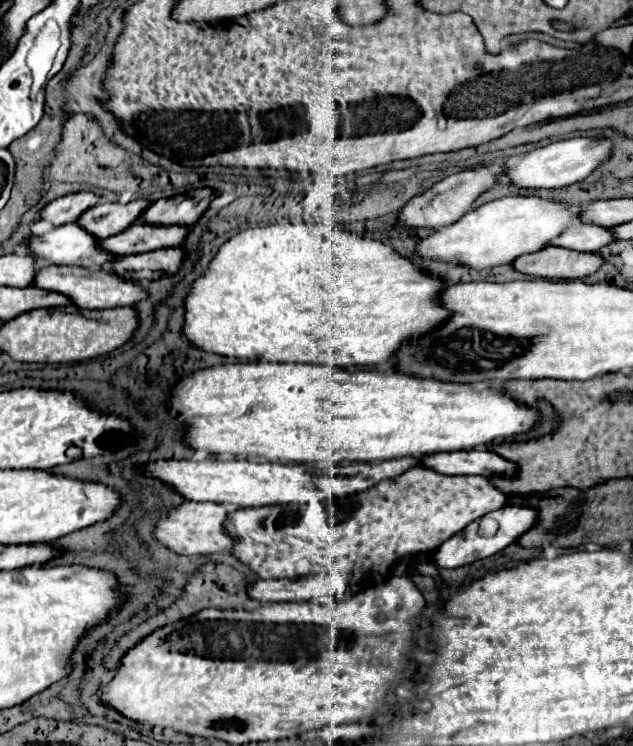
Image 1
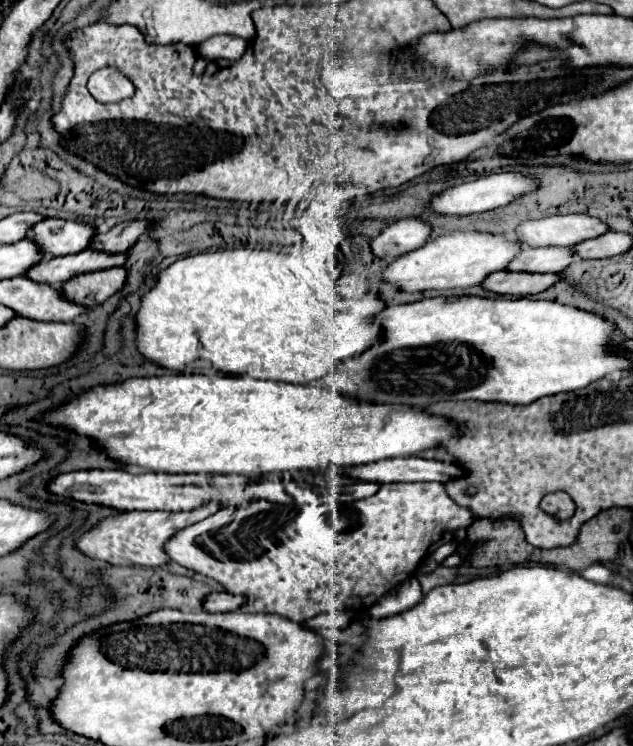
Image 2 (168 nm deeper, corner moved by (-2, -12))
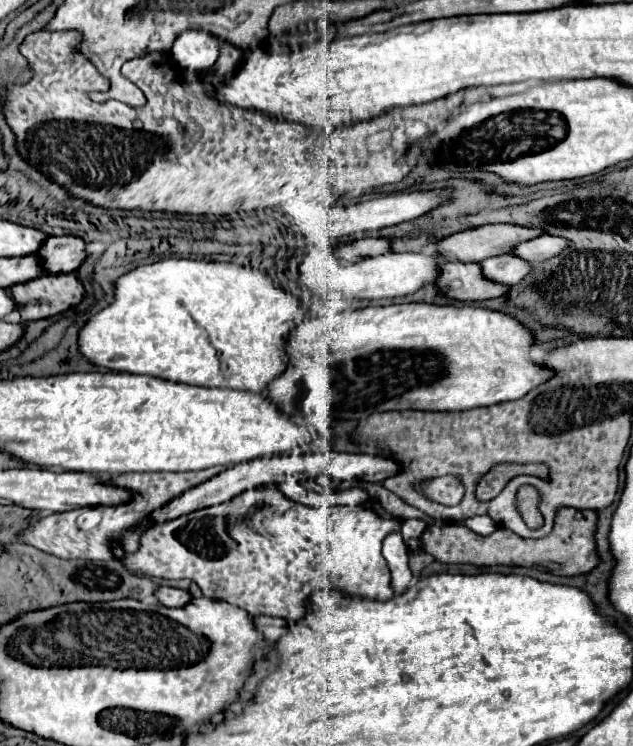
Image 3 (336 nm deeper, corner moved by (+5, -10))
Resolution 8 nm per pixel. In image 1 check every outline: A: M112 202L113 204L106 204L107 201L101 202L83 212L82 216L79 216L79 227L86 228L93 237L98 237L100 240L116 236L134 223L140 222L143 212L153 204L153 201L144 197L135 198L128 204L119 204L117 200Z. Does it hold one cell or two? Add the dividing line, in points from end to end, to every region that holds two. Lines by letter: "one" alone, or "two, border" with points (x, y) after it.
A: one

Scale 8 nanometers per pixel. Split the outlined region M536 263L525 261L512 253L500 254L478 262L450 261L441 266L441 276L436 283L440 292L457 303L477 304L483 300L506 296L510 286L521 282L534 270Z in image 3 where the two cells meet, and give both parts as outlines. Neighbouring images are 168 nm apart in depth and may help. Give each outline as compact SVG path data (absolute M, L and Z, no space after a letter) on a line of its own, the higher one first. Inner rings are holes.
M512 253L486 258L480 264L481 269L484 269L485 278L509 286L521 282L536 266L536 263L525 261Z
M450 261L441 266L441 276L436 286L454 302L472 304L506 296L510 289L508 284L485 278L480 263L461 261Z

